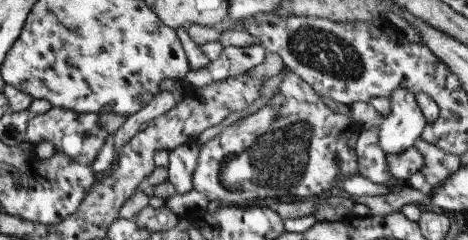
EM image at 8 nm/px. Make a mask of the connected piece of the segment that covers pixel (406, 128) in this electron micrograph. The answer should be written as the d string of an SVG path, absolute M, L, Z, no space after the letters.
M403 87L392 90L388 96L390 109L387 116L377 118L377 116L365 116L365 106L349 106L350 117L354 122L361 124L361 130L367 130L372 126L378 128L377 138L381 150L387 154L402 153L407 147L413 147L414 140L427 132L427 122L417 106L413 93Z

